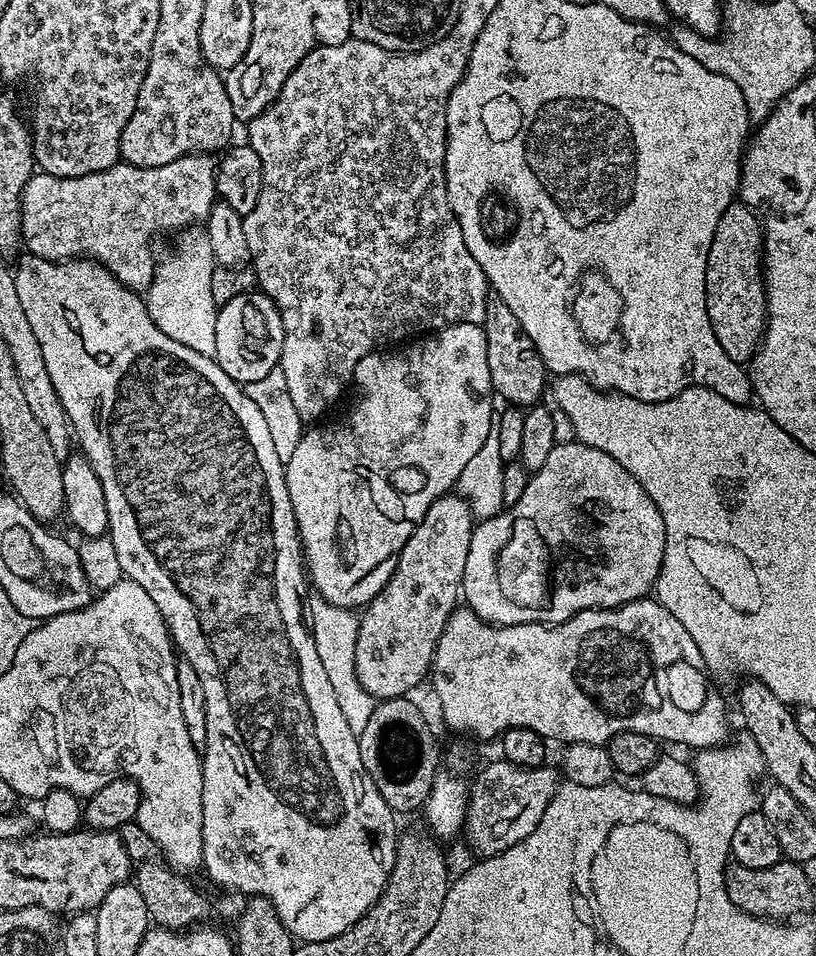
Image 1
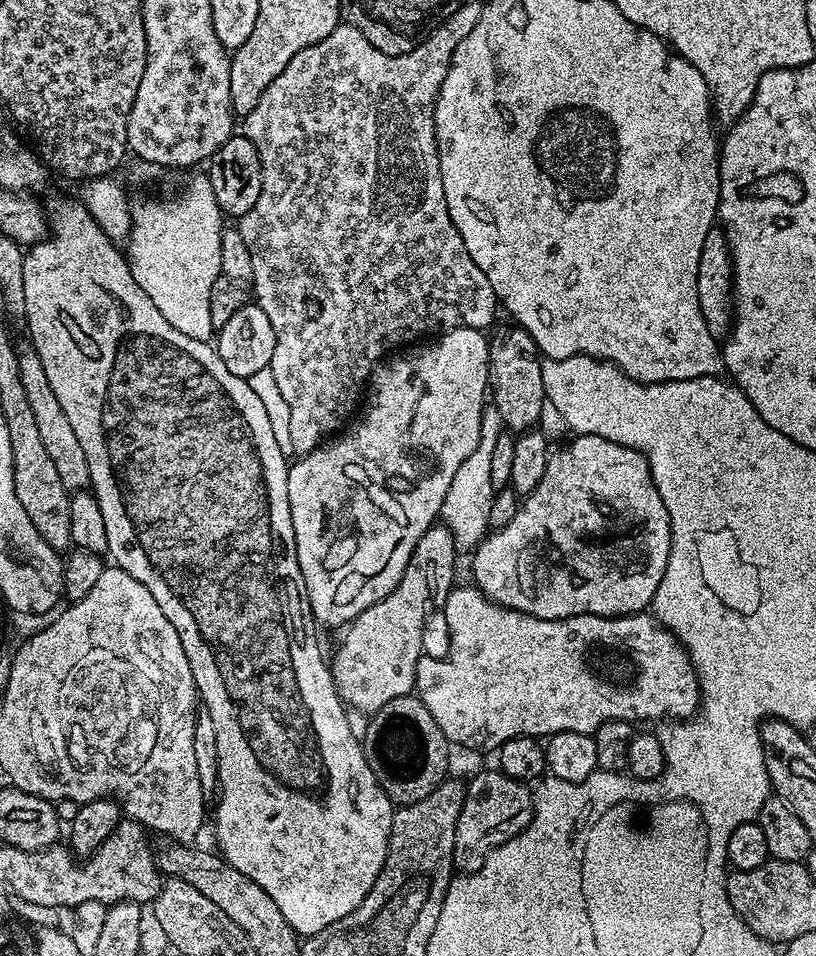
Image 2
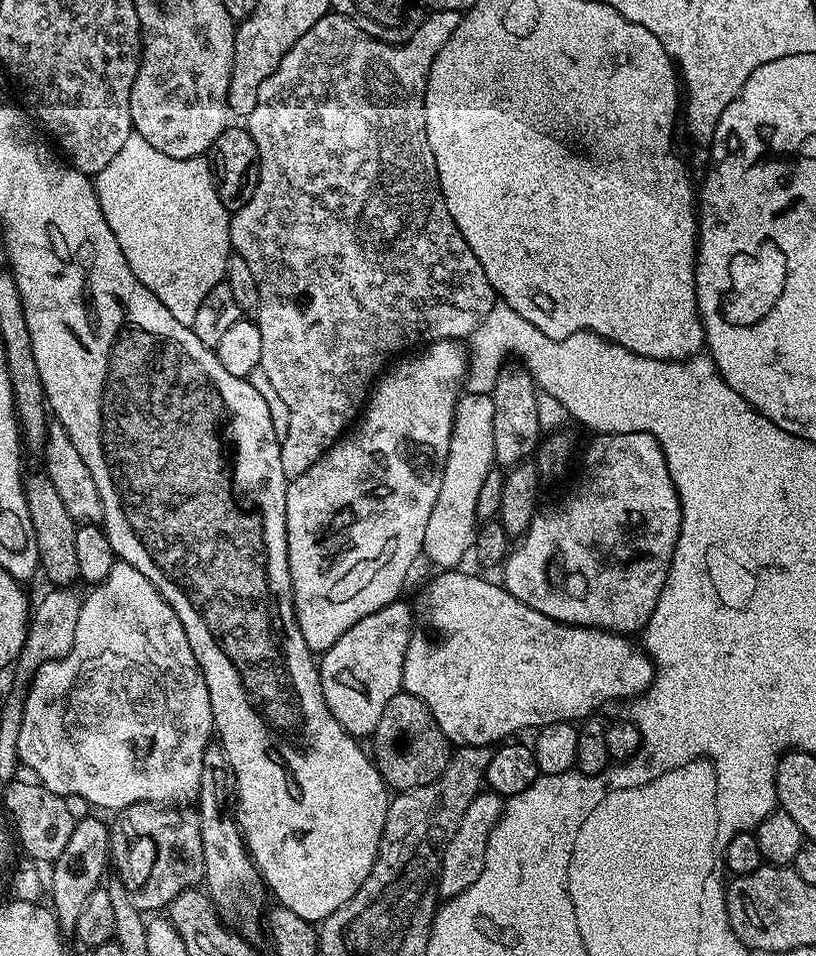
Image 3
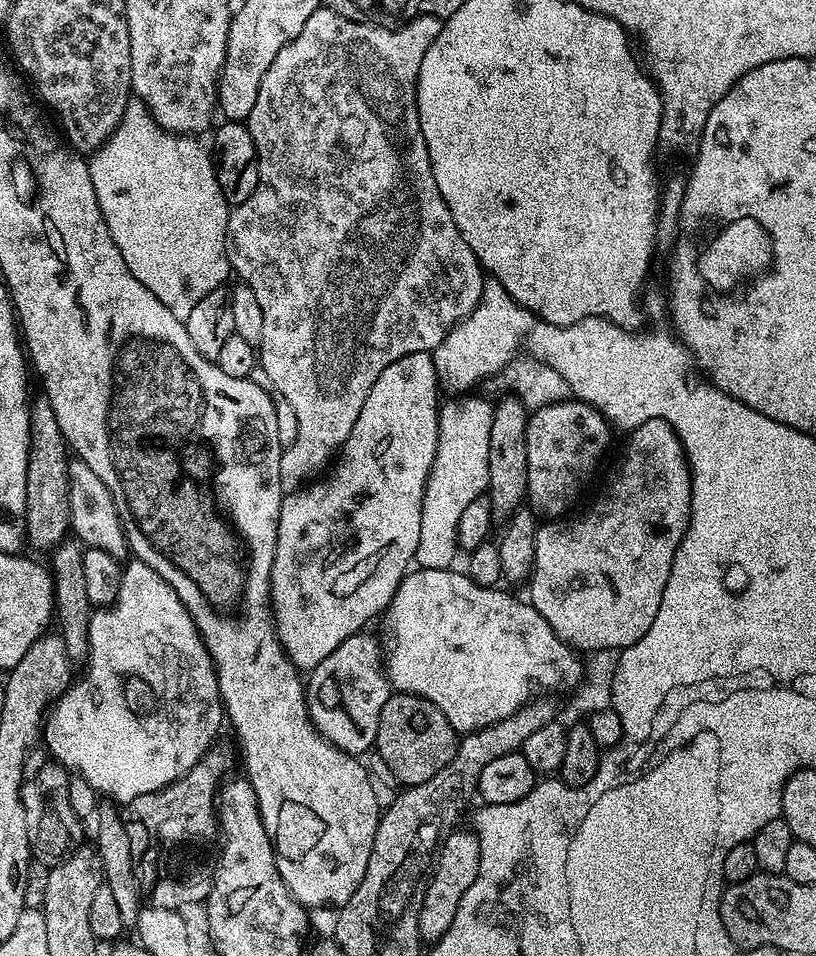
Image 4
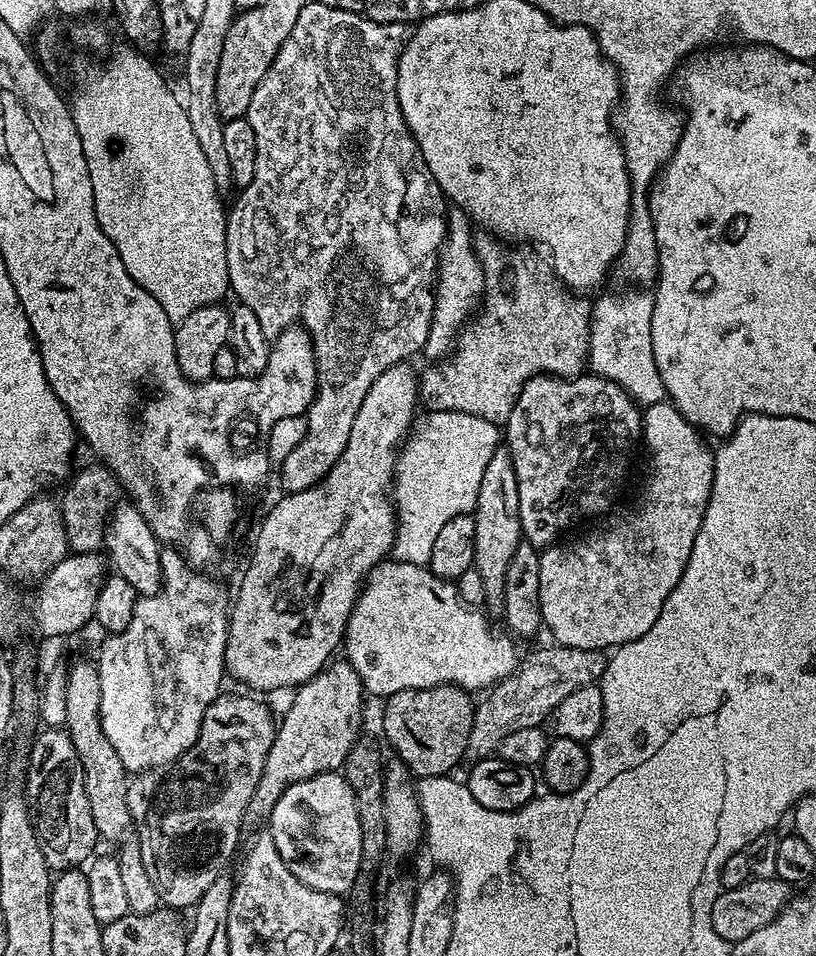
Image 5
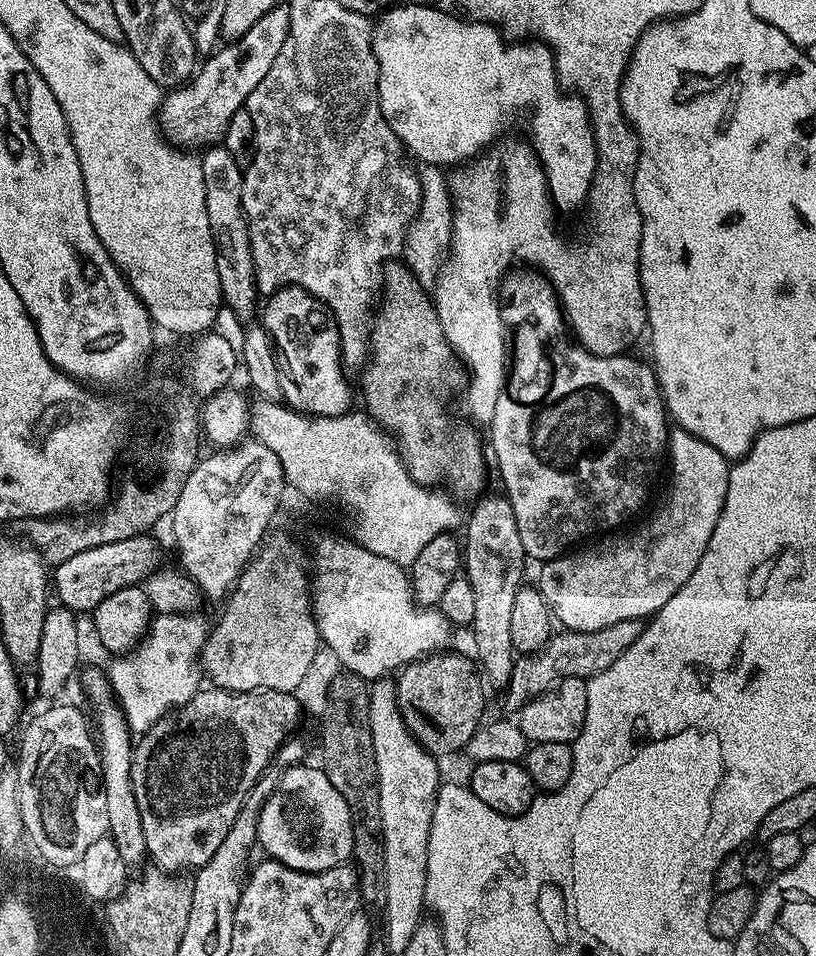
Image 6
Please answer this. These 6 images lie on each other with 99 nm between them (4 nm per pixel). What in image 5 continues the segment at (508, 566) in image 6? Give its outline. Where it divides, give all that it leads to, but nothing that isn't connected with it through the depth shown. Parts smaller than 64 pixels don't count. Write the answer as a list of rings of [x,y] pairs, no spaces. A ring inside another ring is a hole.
[[[497,446],[494,454],[490,454],[490,463],[482,474],[482,486],[478,486],[476,510],[471,515],[474,518],[474,566],[478,574],[482,574],[484,604],[500,610],[504,607],[506,566],[510,566],[510,558],[514,558],[514,550],[518,550],[522,542],[518,478],[507,447]]]

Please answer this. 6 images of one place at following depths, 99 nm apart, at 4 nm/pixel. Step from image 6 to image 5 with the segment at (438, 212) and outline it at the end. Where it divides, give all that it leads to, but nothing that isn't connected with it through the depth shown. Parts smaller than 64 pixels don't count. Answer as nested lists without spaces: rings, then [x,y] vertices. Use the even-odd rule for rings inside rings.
[[[455,206],[449,207],[446,215],[448,232],[444,235],[444,246],[438,253],[438,279],[434,285],[436,309],[432,315],[428,340],[422,349],[423,355],[428,355],[432,362],[449,355],[462,325],[469,319],[468,311],[471,310],[472,303],[475,300],[477,303],[478,298],[483,297],[486,291],[484,265],[480,263],[480,257],[476,254],[474,236],[472,240],[472,231],[474,231],[472,221],[461,208]]]

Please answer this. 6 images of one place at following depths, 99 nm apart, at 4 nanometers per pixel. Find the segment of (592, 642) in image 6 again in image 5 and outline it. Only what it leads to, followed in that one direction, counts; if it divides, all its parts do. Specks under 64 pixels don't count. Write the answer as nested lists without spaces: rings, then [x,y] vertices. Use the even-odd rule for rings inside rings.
[[[549,644],[521,659],[516,670],[501,680],[487,693],[484,701],[475,705],[470,726],[470,742],[466,753],[469,761],[487,760],[499,749],[500,744],[510,734],[518,730],[541,727],[552,711],[563,702],[566,696],[578,688],[596,684],[604,674],[607,664],[605,653],[578,650],[577,647]]]

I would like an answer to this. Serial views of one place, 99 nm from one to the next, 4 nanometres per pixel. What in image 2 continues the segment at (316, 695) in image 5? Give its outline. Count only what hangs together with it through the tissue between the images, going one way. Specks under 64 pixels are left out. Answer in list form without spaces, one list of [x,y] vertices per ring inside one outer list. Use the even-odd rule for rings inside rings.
[[[437,522],[432,527],[426,529],[422,534],[422,538],[414,546],[414,554],[410,554],[410,562],[406,562],[406,570],[402,574],[402,578],[398,582],[398,586],[394,586],[394,590],[390,594],[386,594],[386,598],[382,598],[378,602],[374,602],[374,606],[370,606],[366,610],[362,610],[362,614],[358,614],[356,619],[351,624],[347,625],[346,631],[348,632],[344,636],[344,641],[340,644],[340,649],[336,652],[336,657],[331,657],[330,667],[332,670],[332,677],[336,683],[336,689],[340,692],[340,699],[344,701],[345,705],[349,709],[358,712],[367,712],[369,714],[377,712],[382,706],[386,706],[386,702],[394,702],[394,698],[402,698],[409,695],[416,687],[416,667],[420,661],[420,657],[425,655],[426,648],[424,648],[424,619],[432,612],[432,607],[439,605],[443,602],[448,593],[452,591],[454,587],[454,581],[452,579],[456,576],[456,555],[458,555],[458,549],[454,538],[450,534],[450,530],[444,527],[443,523]]]

